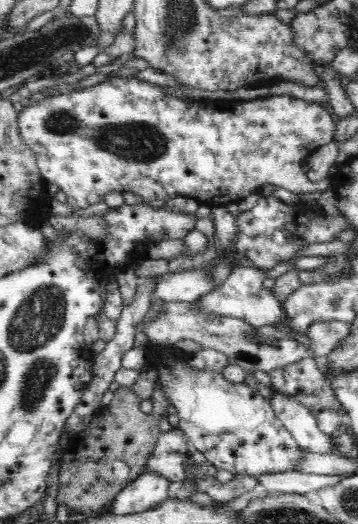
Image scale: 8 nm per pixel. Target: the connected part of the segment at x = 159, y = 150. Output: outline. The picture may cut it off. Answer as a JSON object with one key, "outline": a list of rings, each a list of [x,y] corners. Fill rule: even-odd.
{"outline":[[[112,75],[108,80],[93,84],[88,88],[80,90],[68,90],[59,95],[46,97],[39,102],[35,102],[19,113],[18,118],[19,131],[23,141],[35,153],[40,173],[43,175],[45,182],[57,184],[60,190],[67,195],[71,206],[86,208],[89,204],[101,202],[101,199],[108,193],[117,191],[119,193],[132,192],[135,195],[143,197],[144,202],[161,200],[173,197],[191,197],[195,198],[201,204],[211,207],[234,207],[235,204],[245,199],[247,196],[268,191],[271,187],[279,186],[282,189],[296,193],[297,195],[319,194],[333,189],[329,180],[317,183],[309,182],[303,163],[311,152],[317,150],[319,146],[332,142],[332,136],[336,127],[333,115],[327,112],[327,109],[321,107],[321,104],[306,102],[303,99],[297,99],[289,94],[270,97],[258,97],[251,100],[235,100],[225,102],[223,100],[215,101],[213,99],[193,99],[179,97],[175,93],[169,93],[165,87],[159,84],[147,82],[147,80],[138,77],[127,77]]]}

